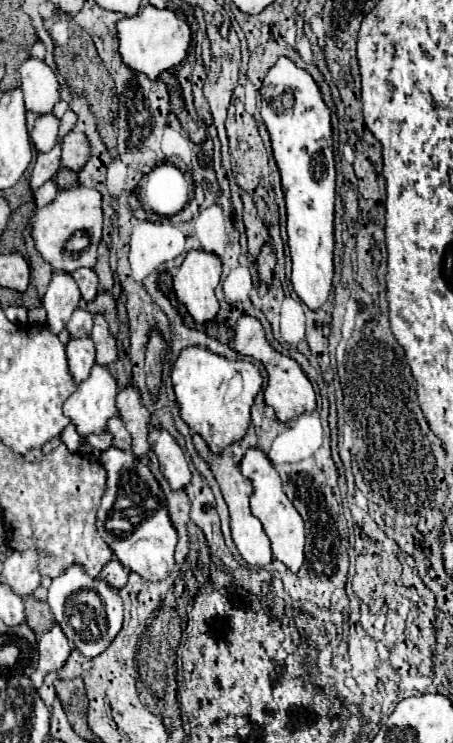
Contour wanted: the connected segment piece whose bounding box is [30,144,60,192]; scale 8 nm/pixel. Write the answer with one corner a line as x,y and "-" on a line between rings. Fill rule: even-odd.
56,144
56,148
52,148
52,152
36,156
36,164
30,174
32,192
36,192
44,182
52,180
54,174
58,172
58,168
60,168
60,144

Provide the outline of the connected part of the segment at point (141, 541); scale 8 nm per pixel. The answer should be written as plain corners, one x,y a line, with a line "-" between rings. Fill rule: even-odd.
108,448
102,452
100,464
108,472
108,488
98,508
98,532
102,540
112,548
116,558
144,580
160,582
172,572
174,546
178,534
168,518
168,508
160,484
154,480
148,464
136,460
132,452
120,452

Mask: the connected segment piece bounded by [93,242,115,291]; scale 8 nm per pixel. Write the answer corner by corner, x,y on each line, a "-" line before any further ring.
100,242
100,246
98,246
98,260
96,260
96,264
93,269
98,276
99,286
102,288
101,290
104,291
111,290
115,283
109,261
110,254
108,254
108,248

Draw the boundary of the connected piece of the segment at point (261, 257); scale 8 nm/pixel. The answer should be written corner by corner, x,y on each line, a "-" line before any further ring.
270,242
258,254
256,266
258,266
258,278
260,278
260,282
264,282
268,286
270,280
272,280
272,270
276,266
276,254
274,254
274,248
272,248

